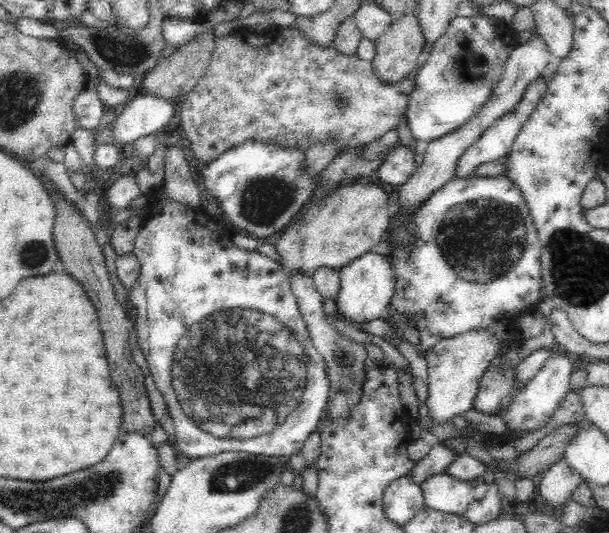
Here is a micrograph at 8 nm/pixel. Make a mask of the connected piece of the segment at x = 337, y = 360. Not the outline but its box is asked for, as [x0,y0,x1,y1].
[289,271,368,424]

